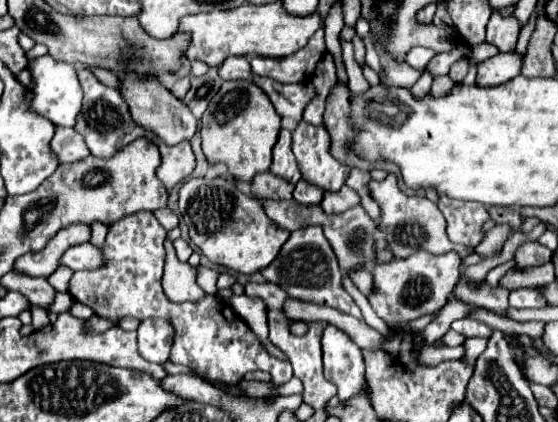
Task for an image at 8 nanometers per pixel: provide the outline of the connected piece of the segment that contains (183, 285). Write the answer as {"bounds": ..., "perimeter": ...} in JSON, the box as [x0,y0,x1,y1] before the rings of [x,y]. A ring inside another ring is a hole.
{"bounds":[162,240,204,302],"perimeter":[[[164,240],[166,248],[166,266],[164,266],[164,278],[162,278],[162,288],[164,294],[172,302],[186,302],[186,300],[198,300],[204,296],[204,290],[196,284],[198,268],[184,264],[176,258],[172,240]]]}

